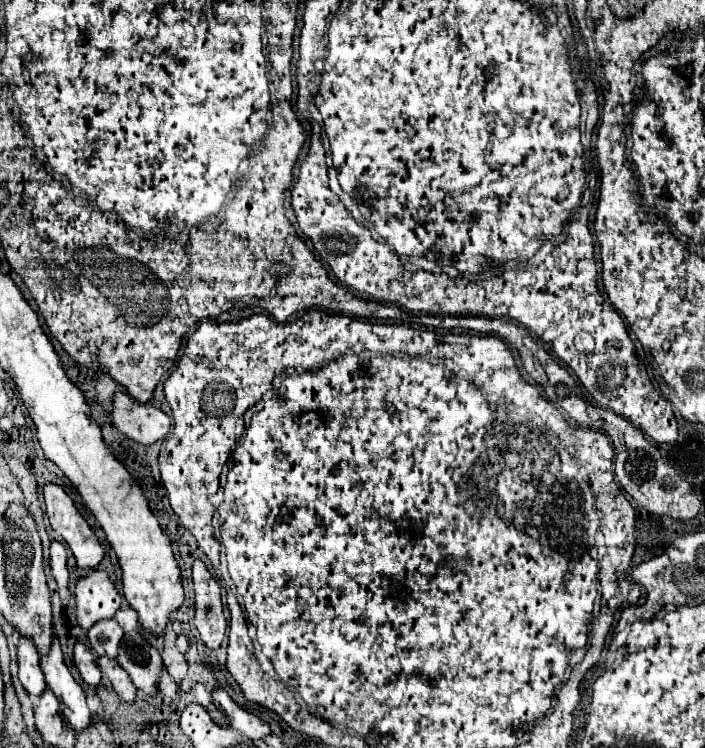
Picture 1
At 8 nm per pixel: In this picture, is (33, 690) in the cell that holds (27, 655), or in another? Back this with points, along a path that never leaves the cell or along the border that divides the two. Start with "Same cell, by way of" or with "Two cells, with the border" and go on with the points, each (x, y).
Same cell, by way of (29, 670), (33, 681)

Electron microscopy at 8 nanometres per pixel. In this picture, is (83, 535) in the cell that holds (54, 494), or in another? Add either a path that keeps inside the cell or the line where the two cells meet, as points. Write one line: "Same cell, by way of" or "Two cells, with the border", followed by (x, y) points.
Same cell, by way of (67, 516)

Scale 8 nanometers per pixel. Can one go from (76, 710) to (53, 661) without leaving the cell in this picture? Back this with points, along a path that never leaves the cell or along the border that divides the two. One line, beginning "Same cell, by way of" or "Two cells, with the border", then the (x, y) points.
Same cell, by way of (62, 672)

